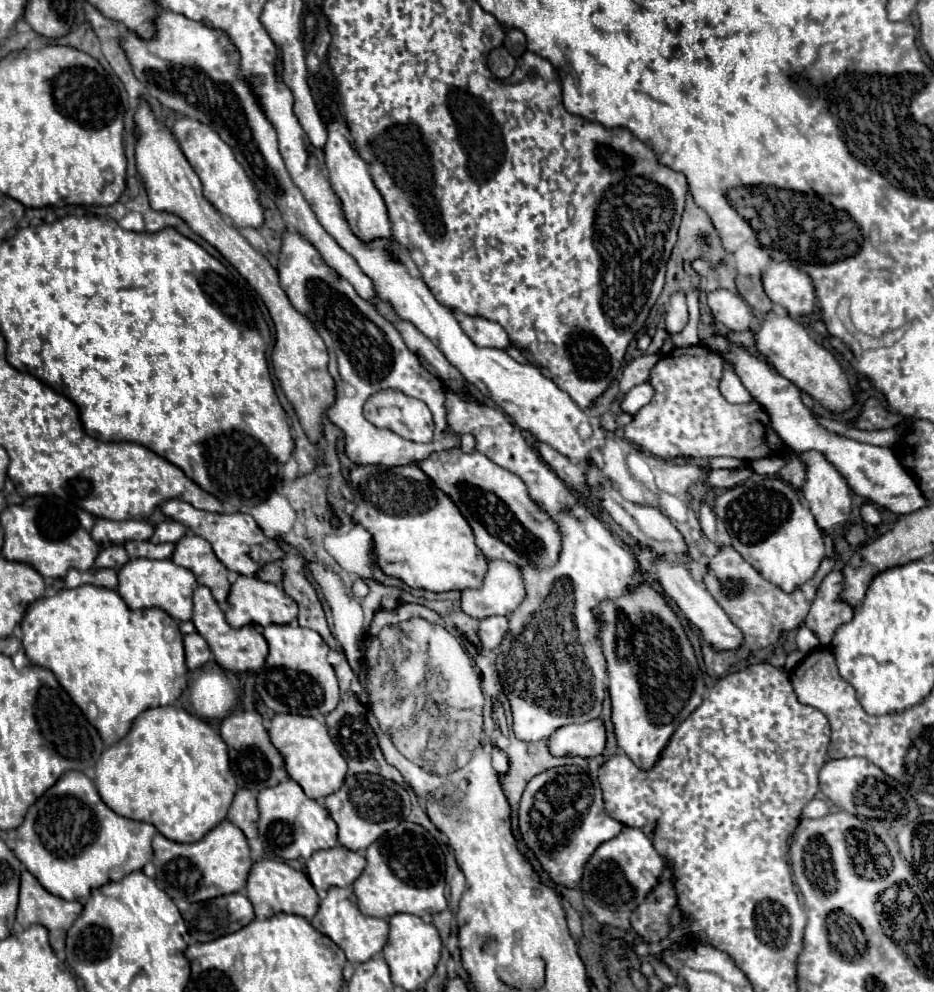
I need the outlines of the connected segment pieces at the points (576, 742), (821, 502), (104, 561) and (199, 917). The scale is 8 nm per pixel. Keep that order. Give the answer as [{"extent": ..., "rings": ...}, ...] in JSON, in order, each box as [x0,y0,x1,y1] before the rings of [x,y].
[{"extent":[548,718,606,758],"rings":[[[600,718],[584,722],[584,724],[570,724],[562,726],[550,736],[548,748],[554,756],[582,756],[592,758],[602,754],[606,744],[606,730]]]},{"extent":[792,452,850,538],"rings":[[[792,452],[792,454],[800,456],[808,466],[802,494],[810,504],[810,512],[814,514],[820,530],[834,538],[836,534],[840,534],[846,528],[846,522],[848,522],[848,516],[850,516],[850,488],[848,488],[846,480],[838,474],[838,470],[830,462],[824,460],[822,454],[818,454],[818,452],[804,452],[804,454]]]},{"extent":[94,546,128,570],"rings":[[[108,546],[108,548],[102,548],[96,562],[94,562],[94,568],[112,568],[112,570],[118,570],[122,568],[124,564],[128,562],[128,554],[124,550],[124,546]]]},{"extent":[184,892,254,942],"rings":[[[236,892],[190,904],[184,918],[188,932],[196,942],[210,942],[250,924],[254,920],[254,910],[246,894]]]}]

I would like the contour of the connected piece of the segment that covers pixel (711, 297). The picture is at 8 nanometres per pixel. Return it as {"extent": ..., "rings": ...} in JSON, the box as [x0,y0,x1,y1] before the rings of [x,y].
{"extent":[706,288,754,332],"rings":[[[718,288],[718,290],[708,294],[706,302],[708,302],[714,318],[718,322],[722,322],[726,328],[742,332],[742,330],[748,330],[752,326],[754,316],[750,314],[746,302],[738,294]]]}

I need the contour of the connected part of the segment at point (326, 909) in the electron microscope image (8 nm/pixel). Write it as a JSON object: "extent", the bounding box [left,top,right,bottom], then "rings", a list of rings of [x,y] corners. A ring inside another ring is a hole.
{"extent":[310,888,388,962],"rings":[[[330,888],[328,896],[320,902],[320,910],[310,920],[310,924],[326,934],[342,952],[346,954],[348,962],[366,962],[372,956],[380,954],[386,940],[388,940],[388,922],[384,918],[364,916],[356,906],[356,896],[352,888]]]}

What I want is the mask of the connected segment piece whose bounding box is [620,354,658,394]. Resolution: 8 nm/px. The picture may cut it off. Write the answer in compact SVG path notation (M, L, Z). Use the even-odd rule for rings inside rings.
M642 354L636 360L628 362L624 366L624 372L620 378L620 392L626 394L632 386L646 382L650 376L650 370L654 368L656 362L658 362L658 354Z

